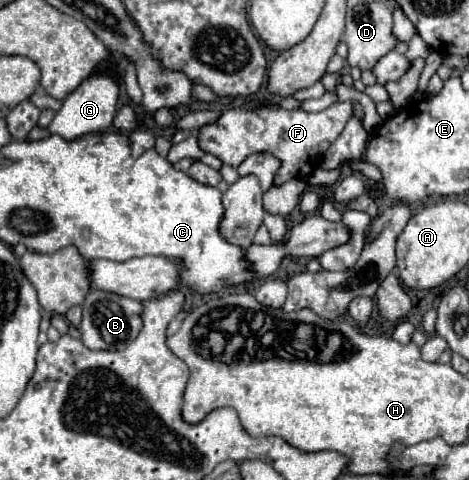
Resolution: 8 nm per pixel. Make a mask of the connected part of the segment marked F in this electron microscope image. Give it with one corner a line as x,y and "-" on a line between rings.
352,101
334,103
324,111
308,113
302,109
286,111
286,109
246,109
234,107
224,111
214,123
200,127
198,131
198,145
202,151
216,155
222,163
230,167
238,167
248,155
268,151
282,161
274,177
274,185
282,185
294,177
306,179
318,165
324,151
330,143
342,133
346,121
352,115

